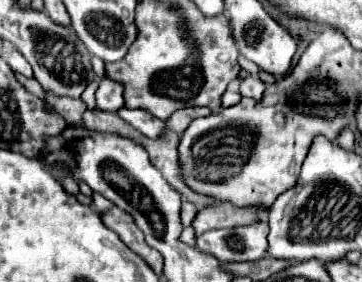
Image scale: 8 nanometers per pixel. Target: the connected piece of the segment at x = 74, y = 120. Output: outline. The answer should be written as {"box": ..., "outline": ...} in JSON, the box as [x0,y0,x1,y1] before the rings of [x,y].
{"box":[45,92,85,128],"outline":[[[45,92],[47,100],[51,102],[51,106],[65,118],[67,126],[77,126],[77,128],[85,128],[83,126],[83,112],[85,112],[85,104],[81,98],[71,100],[71,98],[53,98],[51,92]]]}

